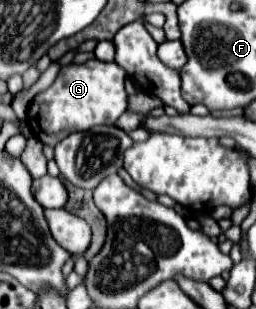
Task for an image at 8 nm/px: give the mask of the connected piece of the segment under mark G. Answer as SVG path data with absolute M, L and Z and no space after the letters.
M93 58L85 64L69 64L61 68L57 80L33 98L27 122L31 122L31 130L43 144L55 146L77 130L83 132L97 124L113 124L127 110L127 98L125 70L115 62L101 62Z

